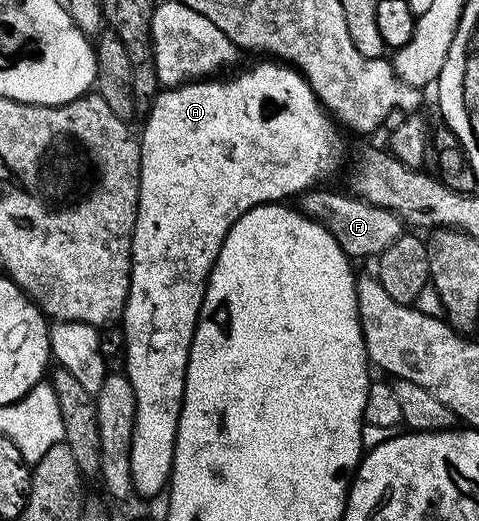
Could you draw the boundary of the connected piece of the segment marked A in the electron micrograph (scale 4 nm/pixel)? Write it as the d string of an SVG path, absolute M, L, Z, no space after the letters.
M279 60L263 61L267 62L259 62L256 66L251 66L248 70L233 75L232 78L200 80L187 82L184 86L160 89L146 111L146 114L148 113L147 123L143 126L143 134L141 130L139 143L139 207L137 208L135 231L131 237L131 287L121 319L121 327L124 330L123 347L126 350L125 373L129 384L133 384L133 396L137 396L137 412L129 448L131 489L144 500L155 495L162 495L171 481L177 424L181 416L181 404L185 392L185 372L191 351L191 338L195 335L195 325L199 319L201 304L207 291L207 281L211 275L213 264L221 252L221 244L225 240L225 236L230 232L233 223L253 207L279 204L284 200L294 199L304 190L312 189L316 183L326 183L323 182L326 178L331 178L338 172L339 160L343 156L343 138L339 135L340 127L329 117L323 105L319 103L319 97L315 95L313 88L304 80L302 74L294 66L284 64Z

